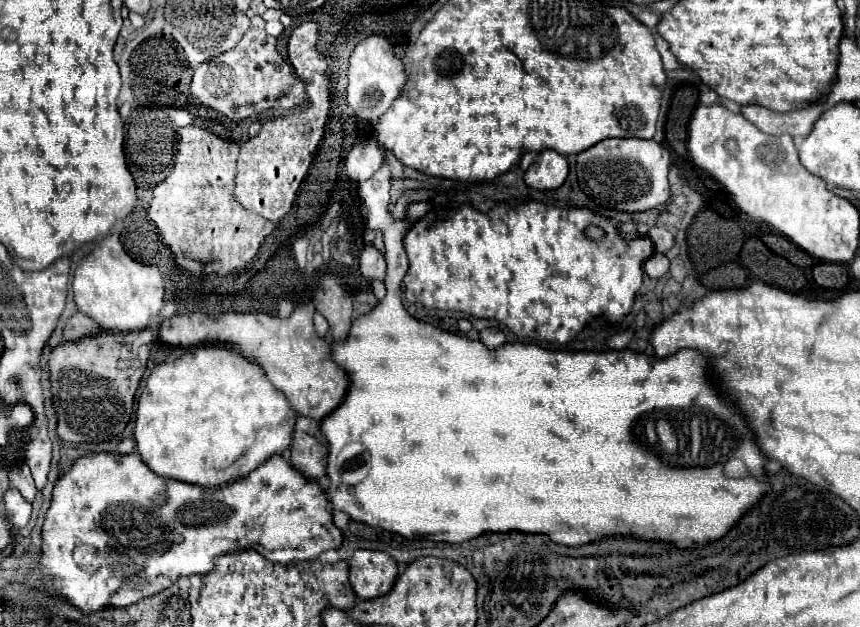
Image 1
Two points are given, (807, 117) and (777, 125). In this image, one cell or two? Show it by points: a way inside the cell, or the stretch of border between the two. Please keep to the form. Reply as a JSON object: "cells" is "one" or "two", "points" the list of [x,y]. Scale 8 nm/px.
{"cells":"one","points":[[792,122]]}

